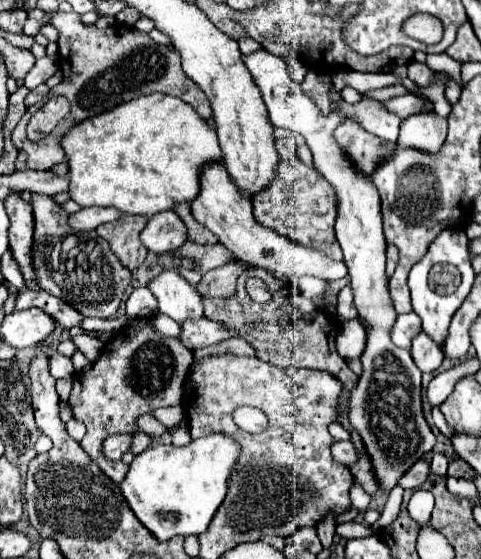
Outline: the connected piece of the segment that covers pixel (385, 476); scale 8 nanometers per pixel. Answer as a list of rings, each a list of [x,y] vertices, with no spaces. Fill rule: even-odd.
[[[260,48],[252,54],[244,56],[244,64],[250,70],[254,84],[258,86],[262,100],[268,108],[268,116],[270,122],[274,126],[280,128],[288,128],[292,132],[298,132],[306,138],[312,154],[314,154],[314,164],[316,168],[324,174],[324,178],[336,188],[336,196],[338,196],[338,218],[336,218],[336,236],[338,242],[342,246],[344,252],[344,264],[348,266],[348,276],[350,276],[350,288],[354,292],[354,300],[368,300],[368,318],[362,316],[362,322],[366,324],[366,348],[362,352],[362,376],[358,378],[358,384],[350,390],[350,398],[348,398],[348,420],[350,426],[360,434],[366,452],[370,456],[372,462],[372,470],[378,482],[378,488],[384,492],[390,492],[396,484],[398,478],[402,478],[402,474],[406,474],[406,470],[410,470],[410,466],[414,466],[414,462],[418,462],[426,452],[430,452],[436,444],[436,436],[432,434],[426,418],[424,418],[424,410],[422,410],[422,396],[420,396],[420,376],[422,372],[418,370],[418,366],[414,364],[412,356],[408,350],[400,350],[398,346],[392,344],[390,340],[390,330],[396,322],[396,310],[390,302],[390,292],[388,292],[388,276],[386,276],[386,240],[382,234],[382,214],[380,214],[380,196],[374,188],[374,184],[370,180],[366,180],[360,172],[356,172],[356,168],[348,162],[348,158],[344,156],[344,150],[334,142],[334,130],[346,122],[346,118],[350,120],[358,120],[360,126],[364,126],[364,130],[376,134],[378,138],[382,138],[384,142],[396,142],[394,136],[398,136],[398,126],[400,126],[400,118],[390,114],[388,110],[382,110],[382,102],[372,100],[372,98],[362,98],[356,104],[348,104],[338,100],[338,108],[330,114],[330,116],[322,116],[320,110],[314,106],[314,102],[310,98],[306,98],[306,94],[300,90],[298,84],[292,82],[286,62],[280,56],[270,54],[268,50]]]

